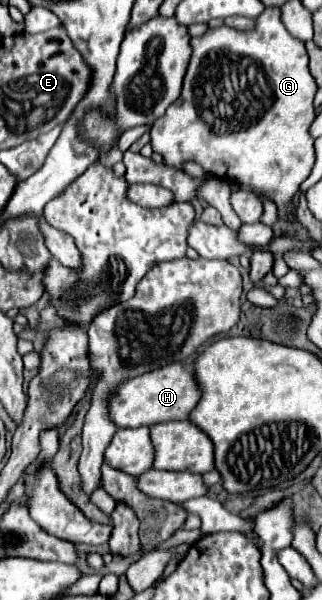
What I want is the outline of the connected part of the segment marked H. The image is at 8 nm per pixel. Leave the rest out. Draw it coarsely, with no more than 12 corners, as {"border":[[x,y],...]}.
{"border":[[181,364],[119,384],[107,400],[117,428],[185,420],[199,402]]}

